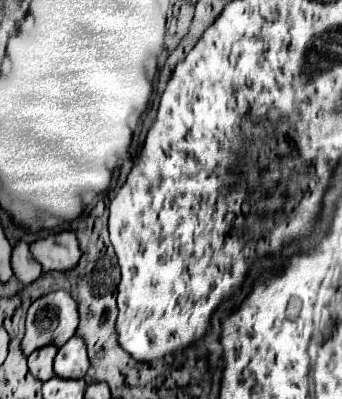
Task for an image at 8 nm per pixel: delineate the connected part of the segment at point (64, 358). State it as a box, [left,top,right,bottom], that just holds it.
[55,336,89,378]

